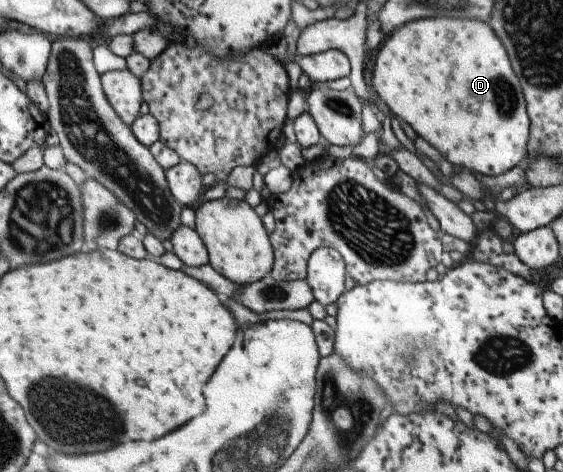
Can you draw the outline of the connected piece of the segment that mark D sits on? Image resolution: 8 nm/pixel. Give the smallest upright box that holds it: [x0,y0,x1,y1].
[370,16,530,176]

